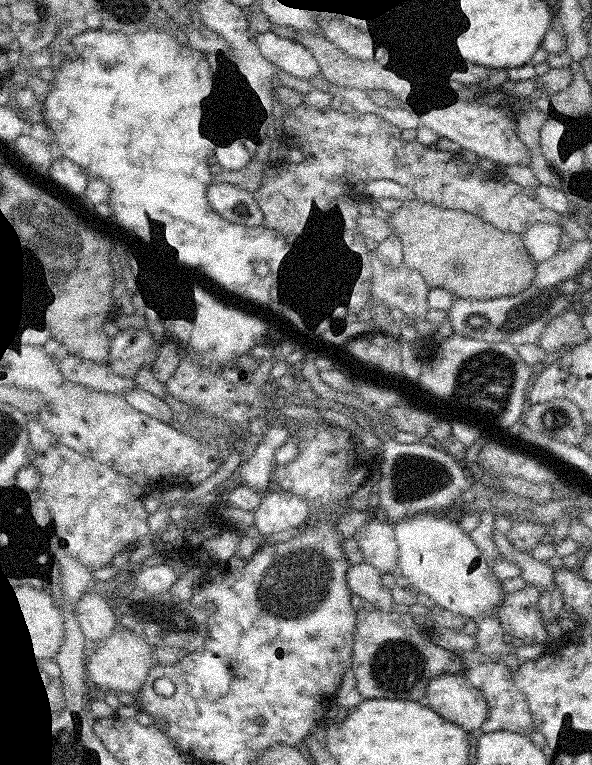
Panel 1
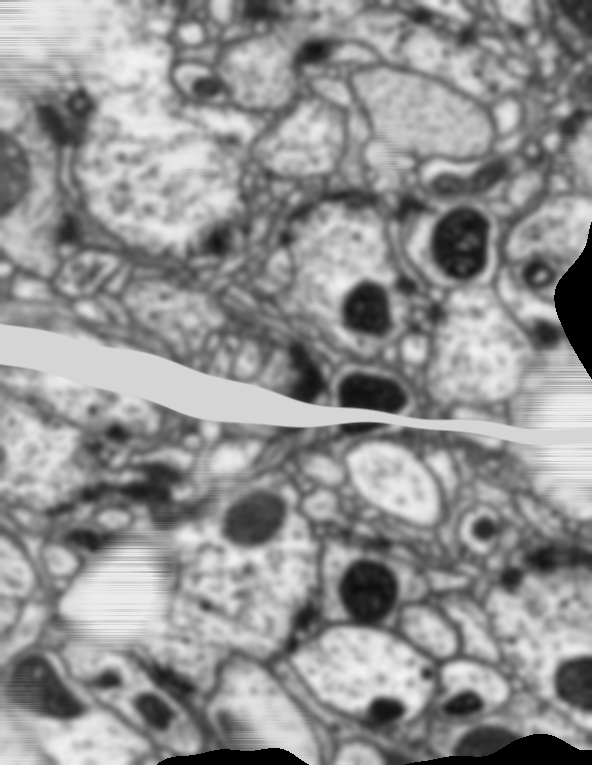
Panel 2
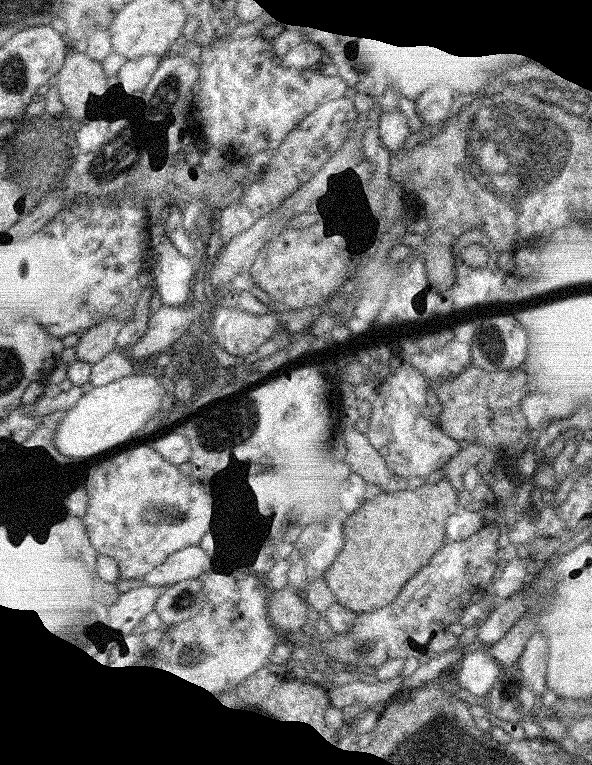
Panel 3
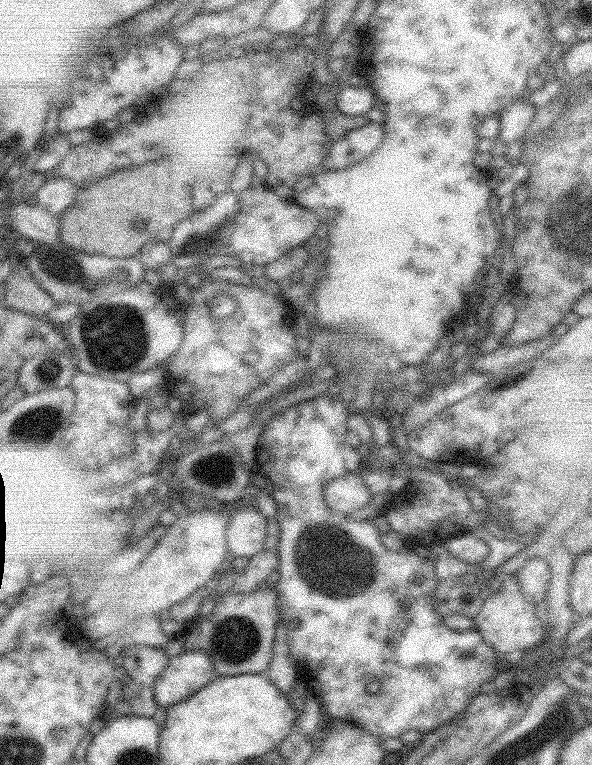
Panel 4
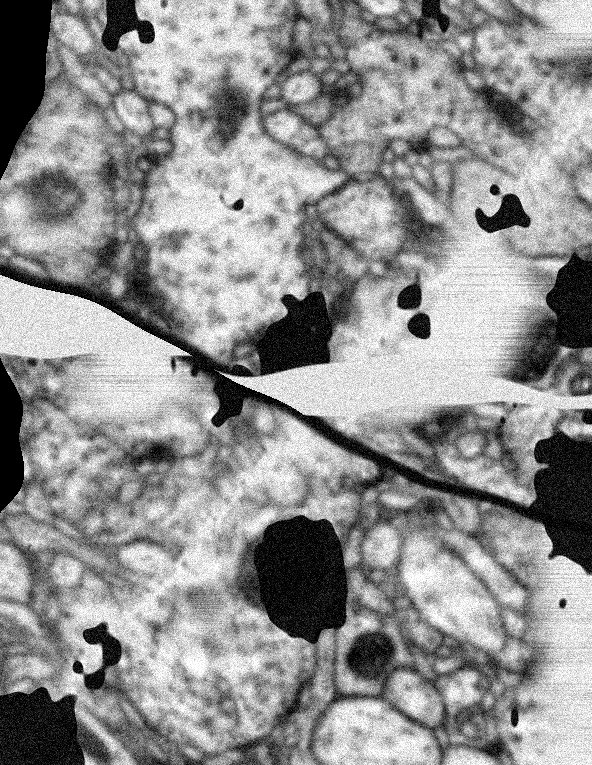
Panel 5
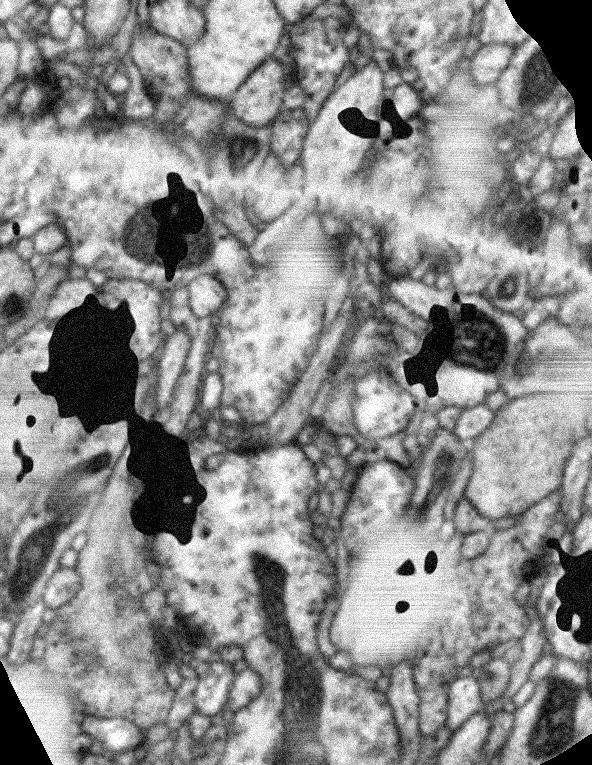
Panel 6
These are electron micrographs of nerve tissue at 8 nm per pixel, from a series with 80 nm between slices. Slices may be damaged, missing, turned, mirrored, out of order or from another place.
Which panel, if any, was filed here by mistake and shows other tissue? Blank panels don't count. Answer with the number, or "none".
none

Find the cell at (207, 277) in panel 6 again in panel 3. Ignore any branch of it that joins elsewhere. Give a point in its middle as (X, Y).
(172, 275)

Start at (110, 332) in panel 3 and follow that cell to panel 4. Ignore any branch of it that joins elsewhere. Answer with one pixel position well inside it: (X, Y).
(263, 564)

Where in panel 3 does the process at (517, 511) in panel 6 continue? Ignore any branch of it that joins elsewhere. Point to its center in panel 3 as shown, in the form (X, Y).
(383, 545)

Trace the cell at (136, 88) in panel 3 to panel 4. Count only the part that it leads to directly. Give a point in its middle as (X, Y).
(532, 577)

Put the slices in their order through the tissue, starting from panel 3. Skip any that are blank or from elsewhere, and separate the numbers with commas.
3, 2, 1, 4, 5, 6

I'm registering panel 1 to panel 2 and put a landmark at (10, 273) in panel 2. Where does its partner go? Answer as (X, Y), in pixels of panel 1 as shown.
(57, 354)

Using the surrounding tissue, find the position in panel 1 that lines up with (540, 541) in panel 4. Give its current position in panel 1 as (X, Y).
(88, 574)

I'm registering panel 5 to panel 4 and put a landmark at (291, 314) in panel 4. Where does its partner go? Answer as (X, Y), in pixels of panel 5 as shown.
(334, 311)

